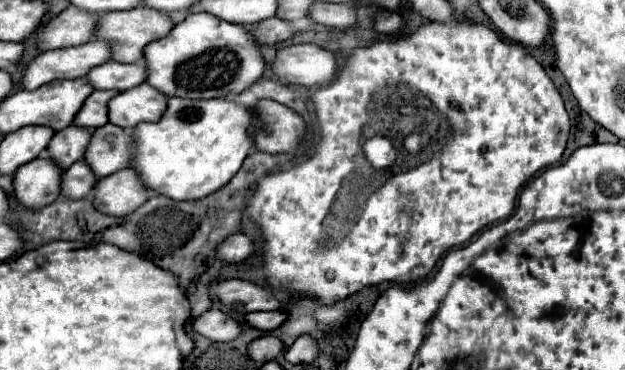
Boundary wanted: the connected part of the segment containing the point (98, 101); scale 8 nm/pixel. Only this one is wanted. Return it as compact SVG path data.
M94 90L94 94L90 94L84 102L84 106L80 108L78 116L74 118L74 126L84 126L84 128L98 128L102 124L108 122L108 100L118 94L114 90Z

